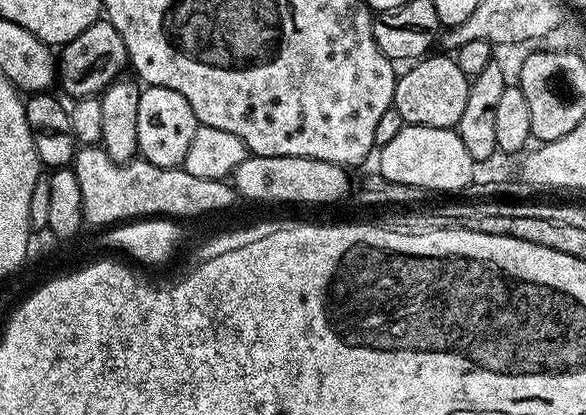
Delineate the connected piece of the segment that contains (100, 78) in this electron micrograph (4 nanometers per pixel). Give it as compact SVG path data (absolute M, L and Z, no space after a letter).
M106 18L95 20L78 38L63 45L58 52L58 84L64 87L68 98L81 96L99 97L100 93L121 79L123 68L127 69L128 51L126 42L122 42L122 34L114 30L114 26Z

